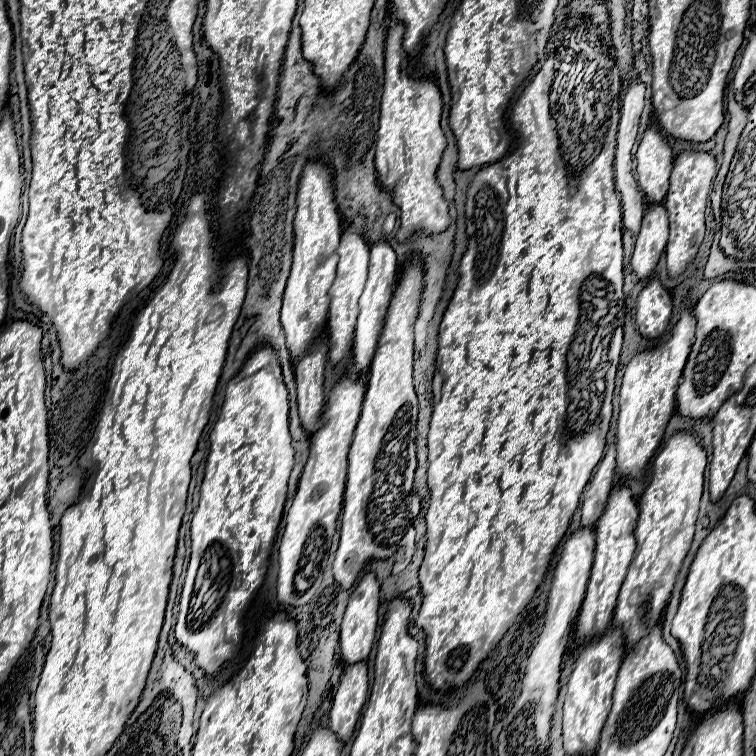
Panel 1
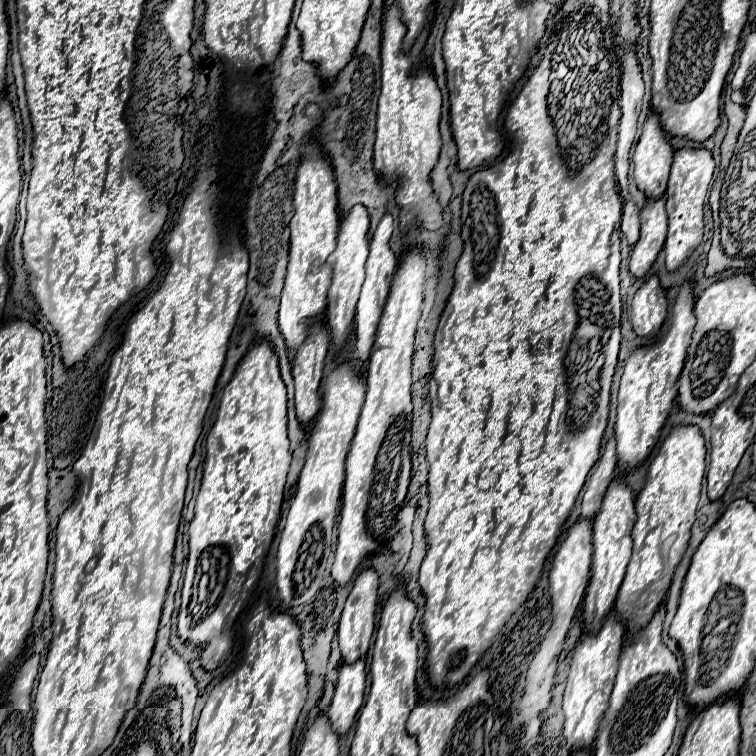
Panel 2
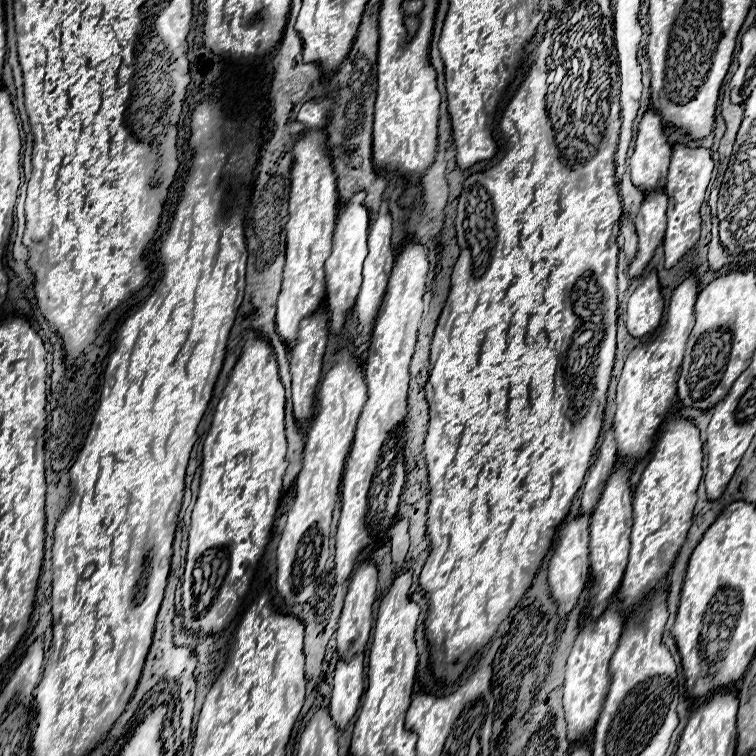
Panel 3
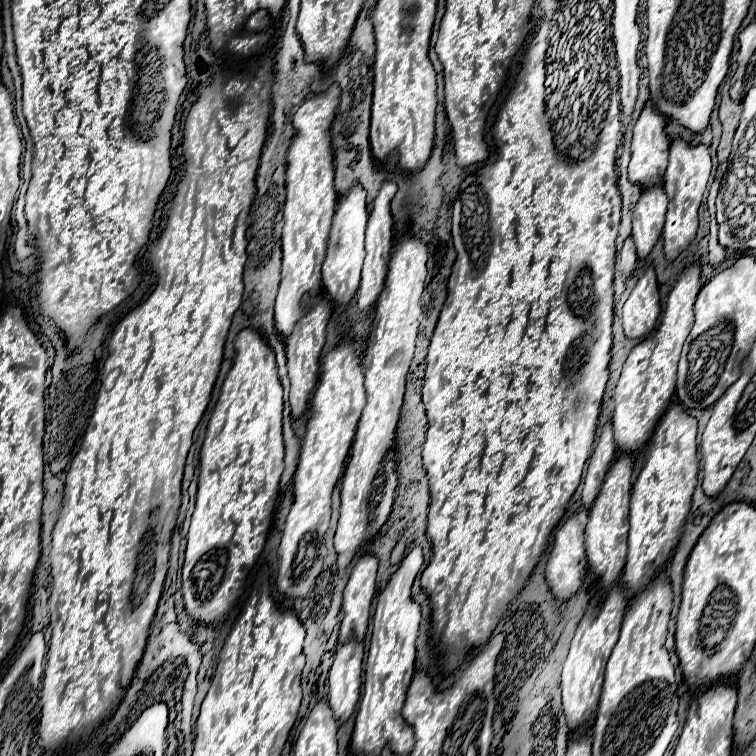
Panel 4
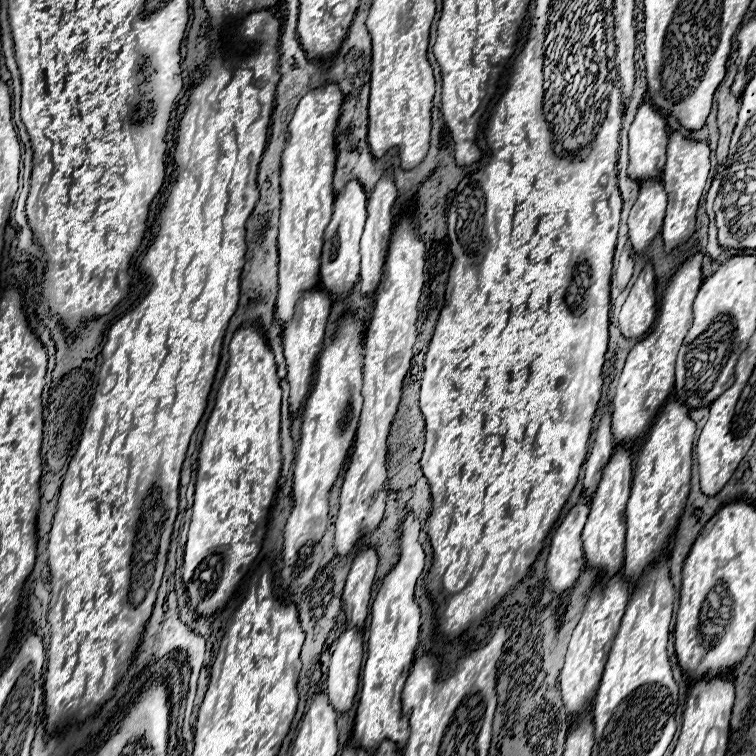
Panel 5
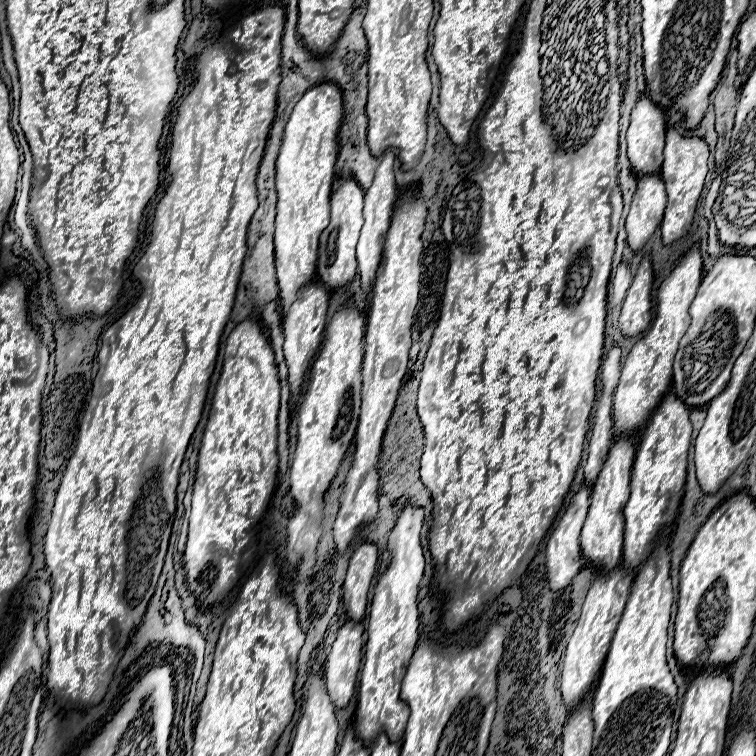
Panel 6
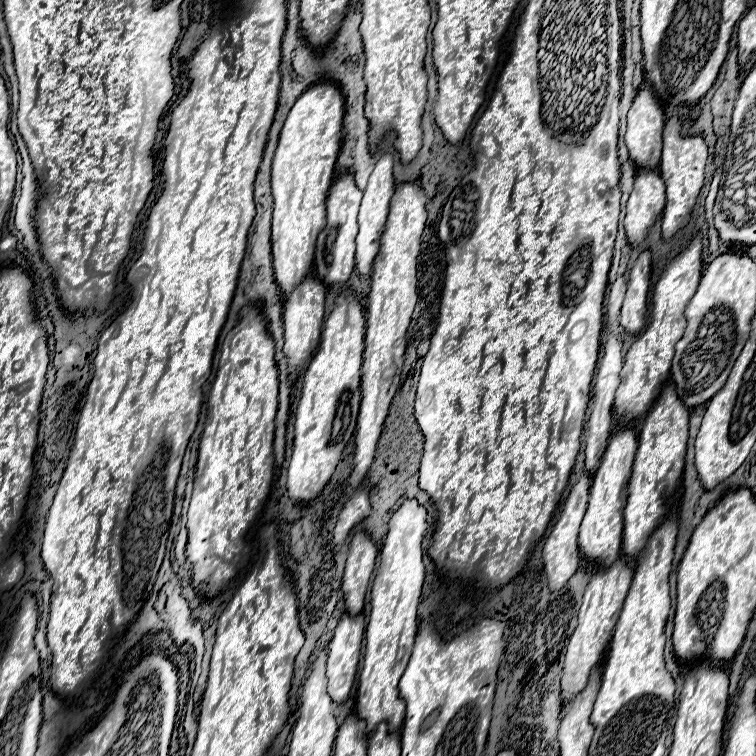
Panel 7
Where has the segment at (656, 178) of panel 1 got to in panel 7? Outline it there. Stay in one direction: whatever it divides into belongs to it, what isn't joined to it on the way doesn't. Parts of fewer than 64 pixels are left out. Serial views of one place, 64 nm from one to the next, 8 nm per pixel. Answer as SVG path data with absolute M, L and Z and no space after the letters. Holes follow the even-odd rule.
M642 86L628 112L628 130L624 136L630 158L638 168L658 168L662 150L662 128L662 106L658 104L654 90L650 86Z

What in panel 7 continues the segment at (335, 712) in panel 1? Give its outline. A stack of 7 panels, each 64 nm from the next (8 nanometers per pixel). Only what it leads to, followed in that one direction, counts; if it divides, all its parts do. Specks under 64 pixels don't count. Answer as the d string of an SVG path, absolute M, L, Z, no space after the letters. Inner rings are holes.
M344 614L334 628L328 654L328 694L336 704L342 704L354 684L360 648L364 638L364 616Z

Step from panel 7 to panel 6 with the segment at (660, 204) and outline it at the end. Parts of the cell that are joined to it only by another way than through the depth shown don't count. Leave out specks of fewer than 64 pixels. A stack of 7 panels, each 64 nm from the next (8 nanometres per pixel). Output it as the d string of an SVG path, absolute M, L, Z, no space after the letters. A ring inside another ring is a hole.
M658 174L640 176L634 192L630 214L626 218L628 244L632 250L640 250L658 228L666 208L666 190Z

